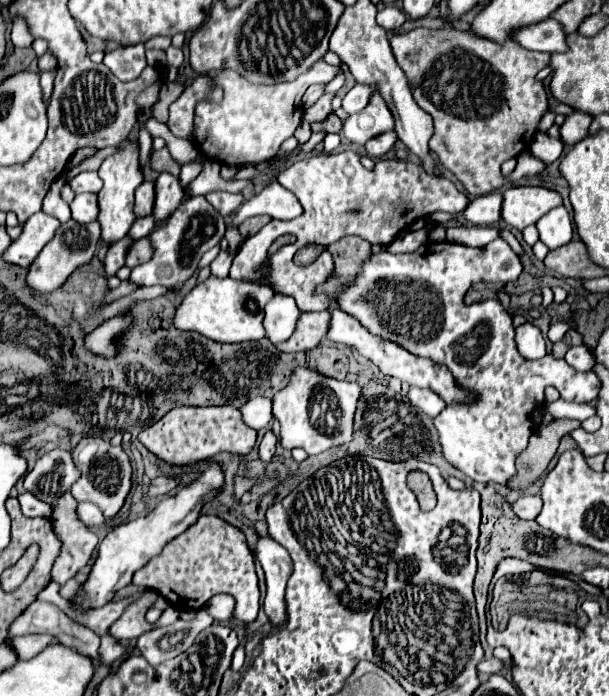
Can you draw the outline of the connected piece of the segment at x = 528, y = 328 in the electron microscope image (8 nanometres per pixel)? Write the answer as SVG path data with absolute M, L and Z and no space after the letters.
M530 322L516 328L516 344L518 344L518 352L528 360L538 360L546 354L544 338L540 330Z

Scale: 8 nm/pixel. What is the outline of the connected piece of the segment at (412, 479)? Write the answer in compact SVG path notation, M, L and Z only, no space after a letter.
M410 472L408 474L408 486L416 494L416 498L420 502L420 508L432 510L436 506L436 494L432 490L430 478L424 472Z

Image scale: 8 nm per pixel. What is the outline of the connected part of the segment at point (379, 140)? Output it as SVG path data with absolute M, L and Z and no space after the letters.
M392 130L390 132L382 132L380 136L374 136L372 140L368 140L366 152L368 152L370 158L380 158L392 148L394 142L396 142L396 132L392 132Z

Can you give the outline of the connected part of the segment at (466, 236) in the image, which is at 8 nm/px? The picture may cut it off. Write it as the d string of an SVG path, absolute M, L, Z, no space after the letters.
M448 228L446 230L446 238L448 242L456 242L456 244L466 244L466 246L486 246L492 240L500 238L500 230L498 228Z

